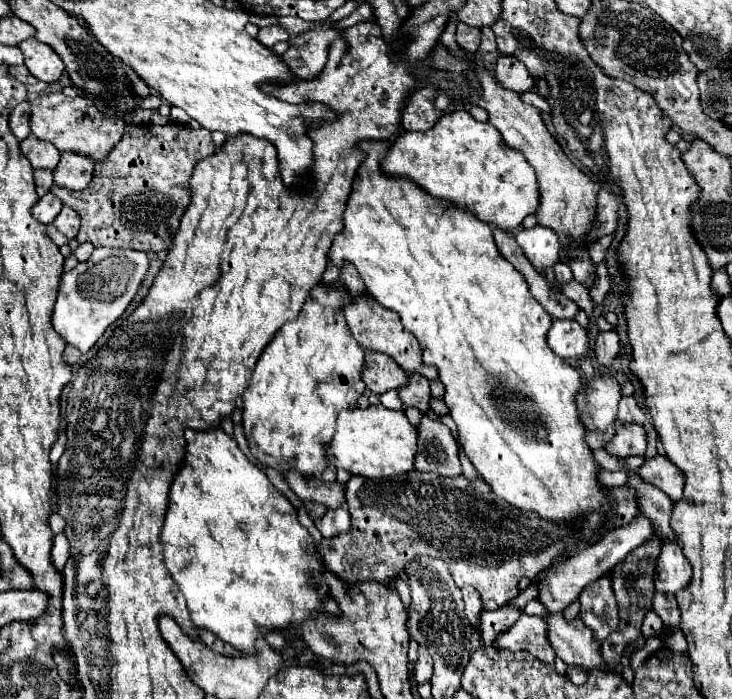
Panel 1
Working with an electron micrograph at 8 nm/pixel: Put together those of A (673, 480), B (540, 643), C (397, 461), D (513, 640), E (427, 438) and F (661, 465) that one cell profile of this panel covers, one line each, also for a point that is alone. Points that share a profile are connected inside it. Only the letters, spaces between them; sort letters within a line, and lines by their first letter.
A F
B D
C
E

